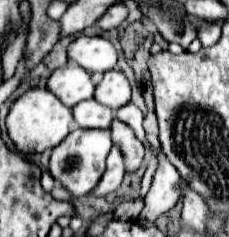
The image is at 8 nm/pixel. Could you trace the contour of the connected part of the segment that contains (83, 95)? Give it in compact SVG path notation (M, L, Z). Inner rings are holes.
M74 63L56 69L50 75L46 87L68 107L74 107L76 103L94 95L94 83L90 79L90 73L86 73L80 65Z

